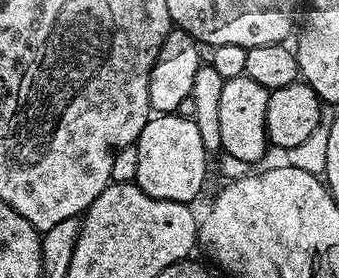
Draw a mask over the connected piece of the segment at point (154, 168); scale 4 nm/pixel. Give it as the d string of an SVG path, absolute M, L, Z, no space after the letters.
M154 114L144 126L144 130L140 130L137 145L140 154L140 163L136 165L138 188L152 198L193 205L194 199L201 194L202 187L206 184L208 153L204 146L204 138L200 138L200 126L196 126L193 119L189 120L175 114Z

